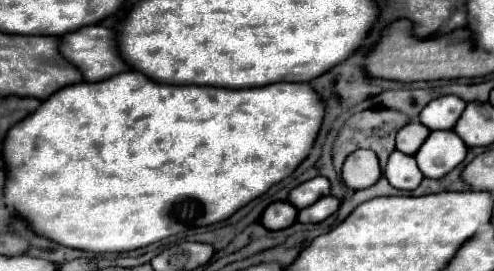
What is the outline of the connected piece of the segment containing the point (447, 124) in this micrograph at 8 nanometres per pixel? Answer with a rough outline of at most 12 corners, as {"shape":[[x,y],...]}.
{"shape":[[441,96],[421,110],[429,130],[451,130],[467,104]]}

